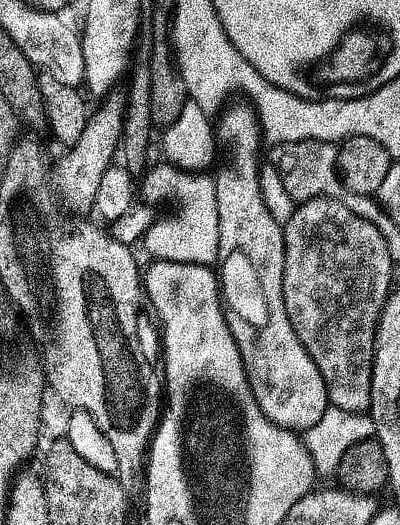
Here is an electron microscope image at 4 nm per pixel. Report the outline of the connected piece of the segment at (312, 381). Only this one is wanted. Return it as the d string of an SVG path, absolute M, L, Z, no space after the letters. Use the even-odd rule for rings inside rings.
M288 310L283 316L240 315L230 321L230 326L242 354L242 366L263 414L275 425L294 432L306 432L319 424L327 412L323 406L331 406L326 382L317 368L299 372L299 366L307 366L309 362L305 362L305 356L301 362L298 345L302 338ZM249 328L258 328L257 336L249 336Z

